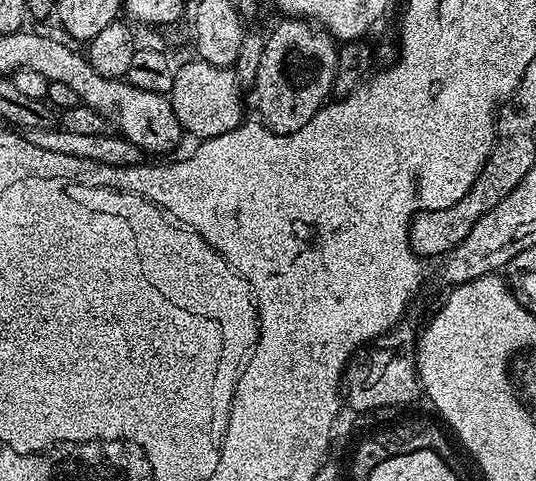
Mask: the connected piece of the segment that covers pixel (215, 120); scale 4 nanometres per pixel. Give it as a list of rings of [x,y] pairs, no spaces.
[[[191,59],[177,68],[170,92],[172,110],[185,134],[193,133],[196,139],[226,135],[245,120],[244,101],[240,98],[242,86],[232,67],[214,67],[199,59]]]

